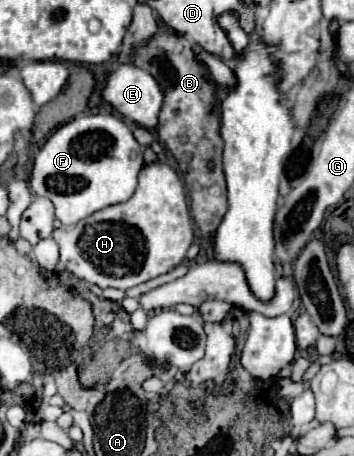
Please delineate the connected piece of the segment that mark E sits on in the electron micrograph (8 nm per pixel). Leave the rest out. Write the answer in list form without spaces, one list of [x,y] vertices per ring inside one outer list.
[[[117,63],[115,69],[105,79],[105,87],[101,89],[101,97],[103,97],[103,101],[107,101],[113,109],[117,109],[129,121],[133,121],[145,129],[157,127],[157,115],[161,111],[161,87],[143,69],[137,69],[131,63]]]

